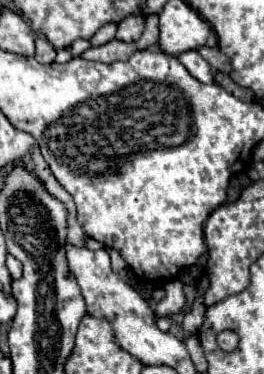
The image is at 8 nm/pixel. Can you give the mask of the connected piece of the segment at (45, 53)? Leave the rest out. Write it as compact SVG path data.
M38 37L36 39L36 61L40 61L40 63L52 63L54 57L56 57L54 47L44 37Z

